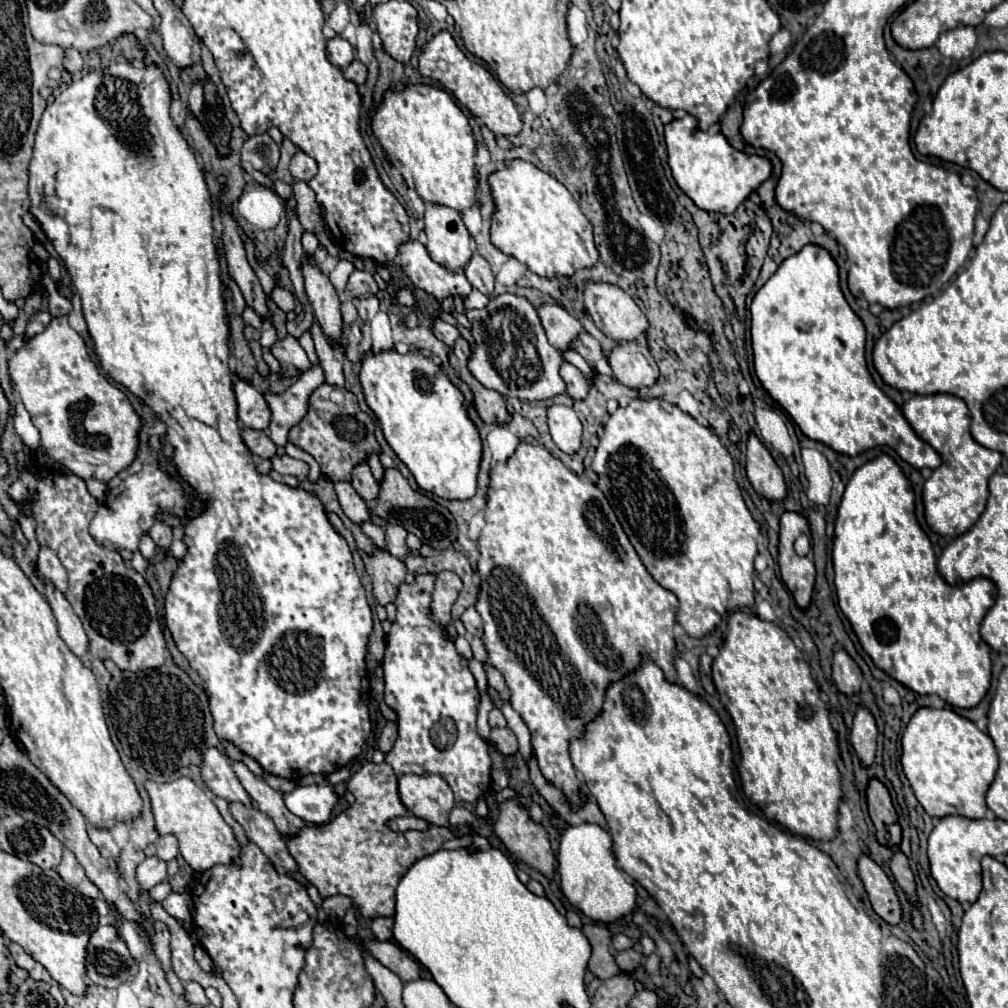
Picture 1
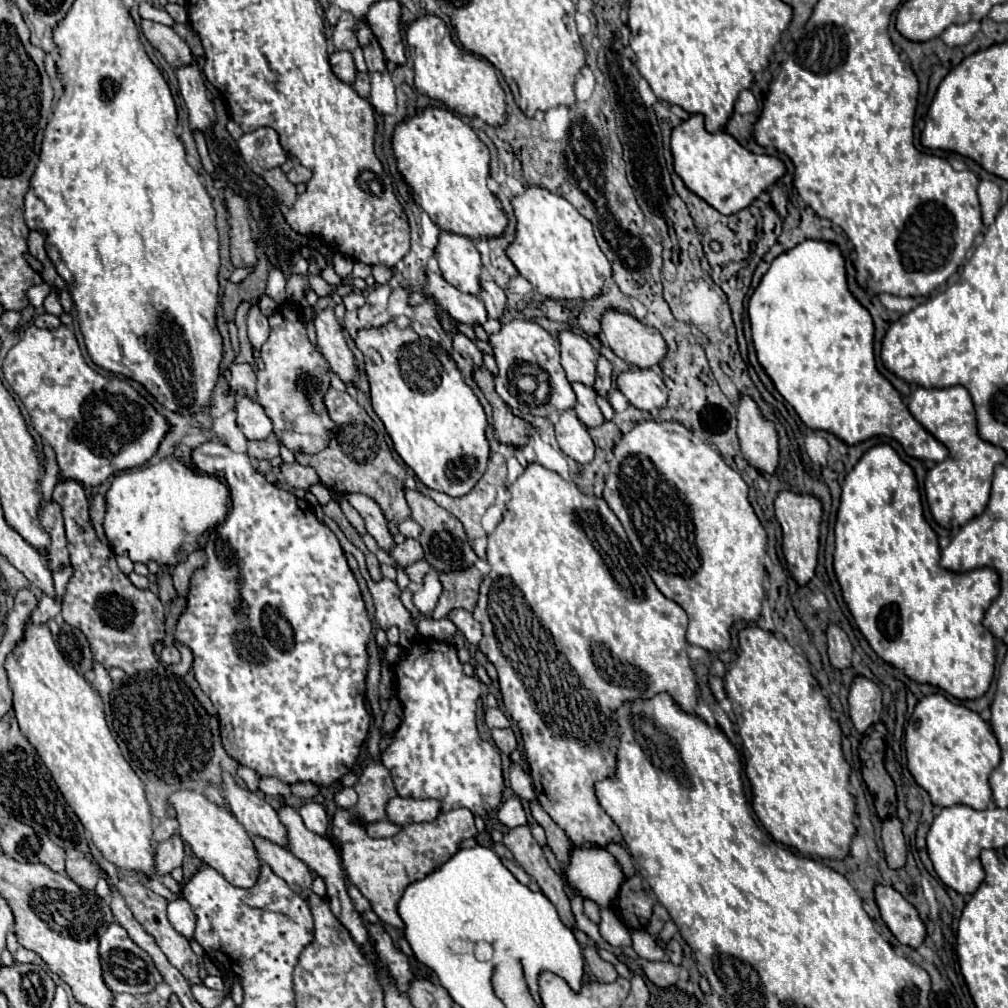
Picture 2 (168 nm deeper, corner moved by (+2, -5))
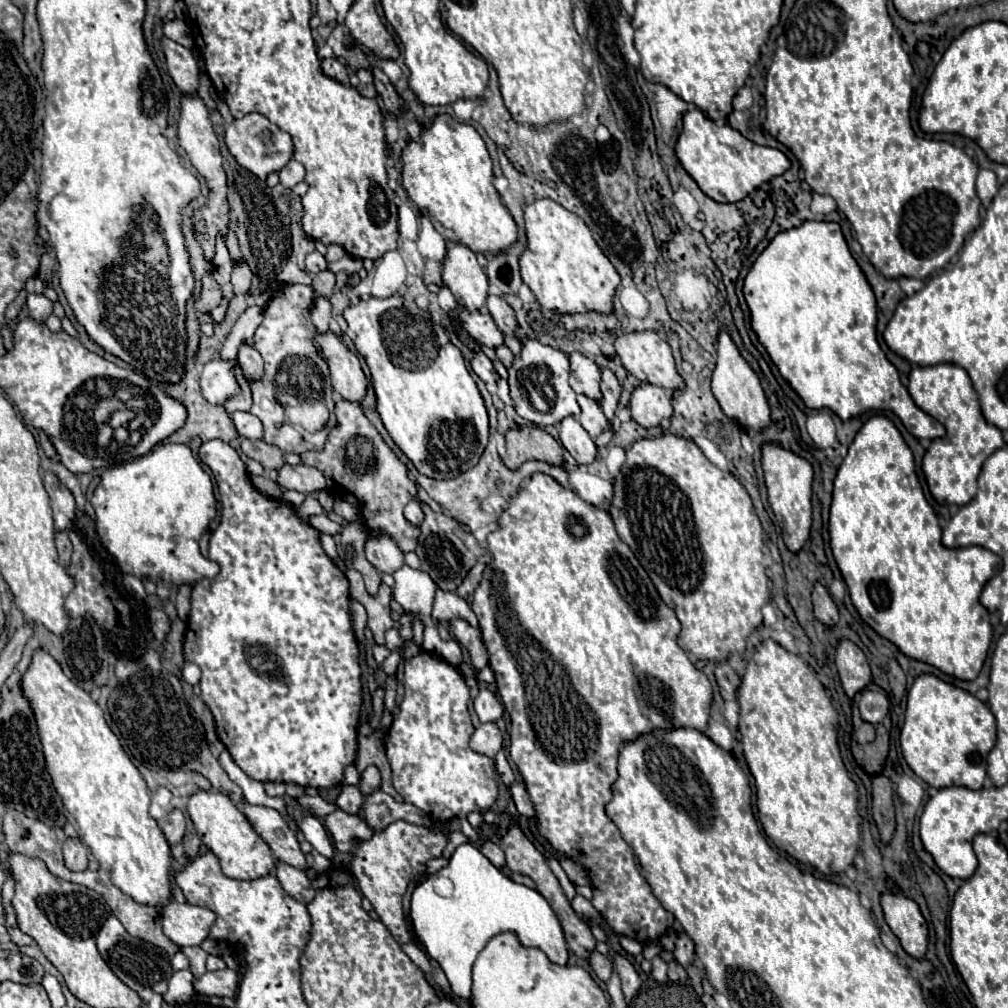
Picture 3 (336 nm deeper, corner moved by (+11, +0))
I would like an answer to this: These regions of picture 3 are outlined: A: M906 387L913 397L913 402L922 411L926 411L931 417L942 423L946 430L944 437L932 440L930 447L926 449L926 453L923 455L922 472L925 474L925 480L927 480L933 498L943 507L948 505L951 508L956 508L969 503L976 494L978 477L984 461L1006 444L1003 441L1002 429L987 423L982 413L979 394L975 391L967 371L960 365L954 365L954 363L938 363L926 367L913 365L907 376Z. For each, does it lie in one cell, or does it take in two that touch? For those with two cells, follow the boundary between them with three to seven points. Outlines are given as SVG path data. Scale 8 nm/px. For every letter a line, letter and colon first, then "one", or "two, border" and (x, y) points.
A: one

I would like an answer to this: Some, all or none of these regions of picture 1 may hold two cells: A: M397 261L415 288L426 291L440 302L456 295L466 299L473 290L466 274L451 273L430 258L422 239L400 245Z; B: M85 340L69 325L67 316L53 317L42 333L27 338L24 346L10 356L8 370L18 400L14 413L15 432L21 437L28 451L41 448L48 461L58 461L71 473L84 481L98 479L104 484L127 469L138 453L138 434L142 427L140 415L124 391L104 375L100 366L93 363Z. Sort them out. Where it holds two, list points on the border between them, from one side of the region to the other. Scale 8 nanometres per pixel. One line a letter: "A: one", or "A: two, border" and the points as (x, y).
A: one
B: two, border (18, 398), (29, 415), (31, 423), (39, 433), (39, 445), (41, 447)

